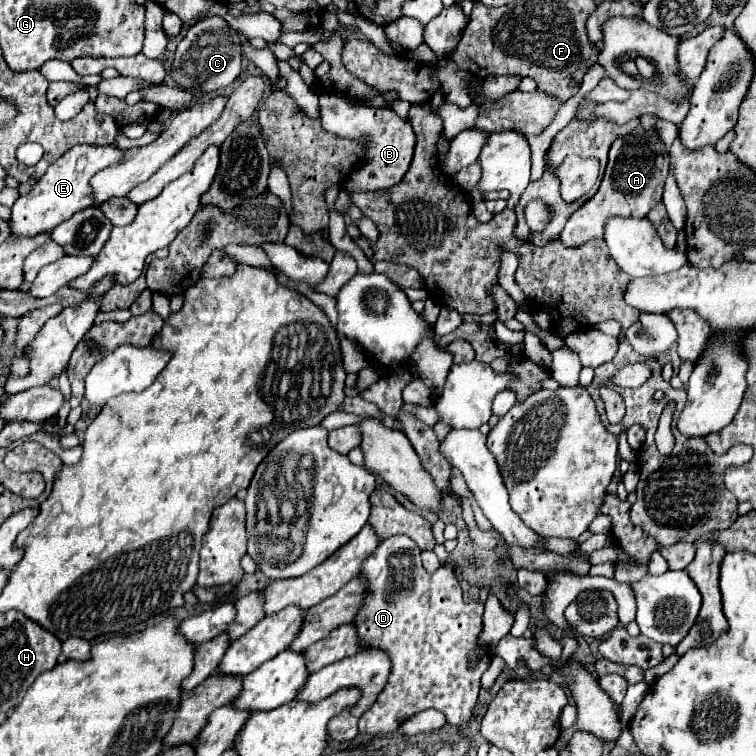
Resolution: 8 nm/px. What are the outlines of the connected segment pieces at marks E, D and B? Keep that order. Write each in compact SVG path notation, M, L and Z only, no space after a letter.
M80 144L70 148L64 156L60 156L40 178L40 182L26 194L16 200L10 216L10 232L22 236L34 236L40 232L48 232L60 222L74 216L78 210L94 206L94 190L90 190L90 178L104 170L106 166L114 166L122 162L124 148L116 146L90 146Z
M404 534L382 540L374 554L362 564L362 574L368 578L368 594L362 610L354 620L358 626L358 636L362 636L362 642L366 642L366 646L376 646L390 654L392 672L374 706L358 720L359 733L372 736L390 734L404 720L428 708L444 712L448 724L452 726L466 724L472 718L474 706L478 702L480 676L490 666L488 656L482 656L474 664L470 662L470 654L478 648L478 636L482 632L484 604L480 601L466 603L462 600L462 588L451 567L442 565L436 572L428 574L422 568L418 546L414 546L414 540L406 538Z
M322 94L320 96L320 120L322 128L326 132L332 132L340 138L352 138L360 140L370 138L368 144L368 162L358 172L352 174L352 178L346 182L346 188L350 192L372 192L372 190L386 190L390 186L396 186L410 168L410 162L414 158L414 146L416 146L416 134L408 120L400 118L396 112L366 106L354 100L348 100L342 94Z

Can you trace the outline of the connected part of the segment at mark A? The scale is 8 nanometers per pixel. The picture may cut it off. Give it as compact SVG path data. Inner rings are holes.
M638 126L632 130L630 136L616 138L610 148L610 160L598 192L568 218L560 234L564 246L580 246L590 238L602 238L602 228L608 216L646 216L646 212L650 212L650 208L662 200L666 174L666 146L658 134Z

